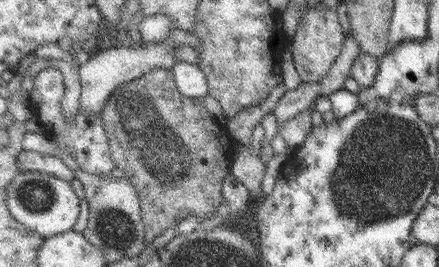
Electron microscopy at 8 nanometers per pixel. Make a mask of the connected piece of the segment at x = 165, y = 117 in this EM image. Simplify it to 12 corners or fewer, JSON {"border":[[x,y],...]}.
{"border":[[158,68],[102,111],[147,243],[224,205],[236,142]]}

